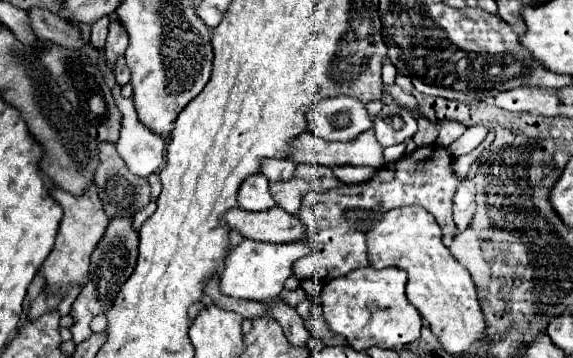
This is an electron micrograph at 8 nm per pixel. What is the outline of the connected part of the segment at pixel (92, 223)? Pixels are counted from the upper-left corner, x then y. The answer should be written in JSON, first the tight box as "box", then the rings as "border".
{"box":[40,184,108,294],"border":[[[94,184],[88,186],[88,192],[80,194],[80,196],[72,196],[70,192],[64,192],[60,188],[52,188],[52,198],[62,206],[64,216],[56,234],[56,242],[52,252],[48,254],[48,258],[42,262],[40,266],[40,274],[46,280],[46,288],[52,294],[66,294],[66,288],[76,282],[78,286],[82,286],[88,278],[88,268],[90,268],[90,254],[94,252],[98,240],[104,236],[106,224],[108,224],[108,216],[104,214],[104,206],[98,198],[98,190]]]}

